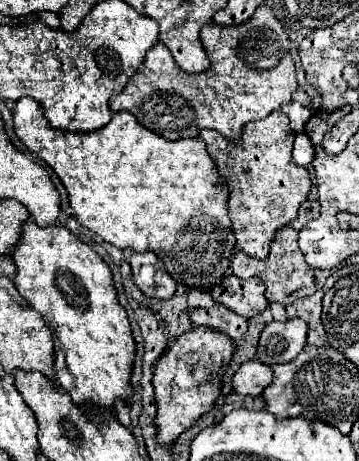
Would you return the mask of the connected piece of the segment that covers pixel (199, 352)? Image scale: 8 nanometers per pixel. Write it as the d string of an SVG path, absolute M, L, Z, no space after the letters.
M197 326L181 334L173 346L157 360L153 374L153 388L157 400L157 432L161 444L173 444L181 432L191 428L199 416L209 412L219 394L221 394L221 374L229 366L233 352L237 350L235 342L225 334L213 328Z

